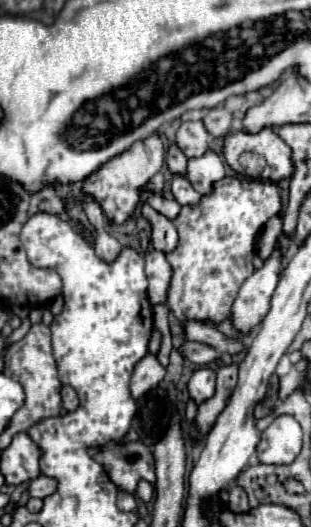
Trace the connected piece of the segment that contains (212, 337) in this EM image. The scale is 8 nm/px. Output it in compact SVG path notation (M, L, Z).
M184 322L182 324L184 328L184 336L186 340L196 340L196 342L204 342L212 348L218 348L222 352L230 352L230 354L236 354L244 348L244 344L240 340L232 340L232 338L226 338L222 336L214 326L206 324L206 322Z

